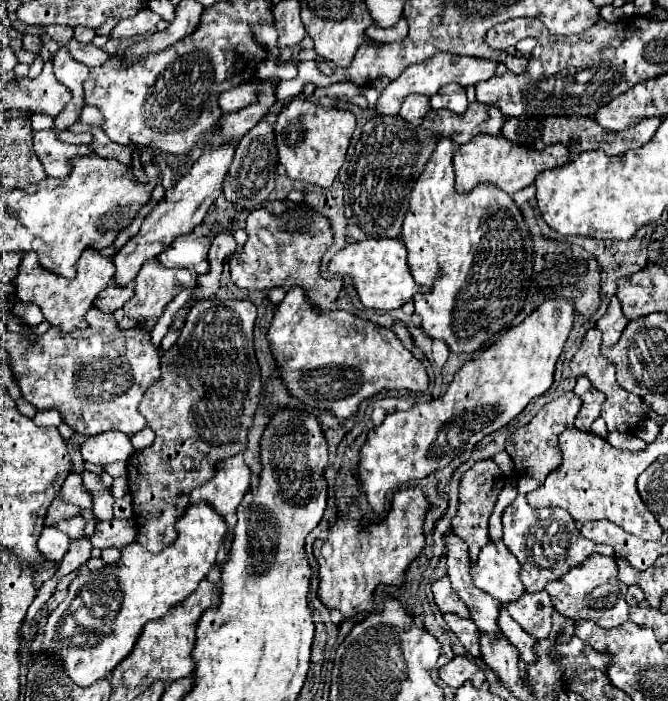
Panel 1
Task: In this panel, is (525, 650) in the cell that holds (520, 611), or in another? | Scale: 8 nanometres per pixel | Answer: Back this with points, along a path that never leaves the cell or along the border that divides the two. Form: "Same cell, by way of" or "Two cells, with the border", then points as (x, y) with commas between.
Two cells, with the border (505, 608), (508, 610), (510, 617), (526, 633), (529, 633), (537, 640)

